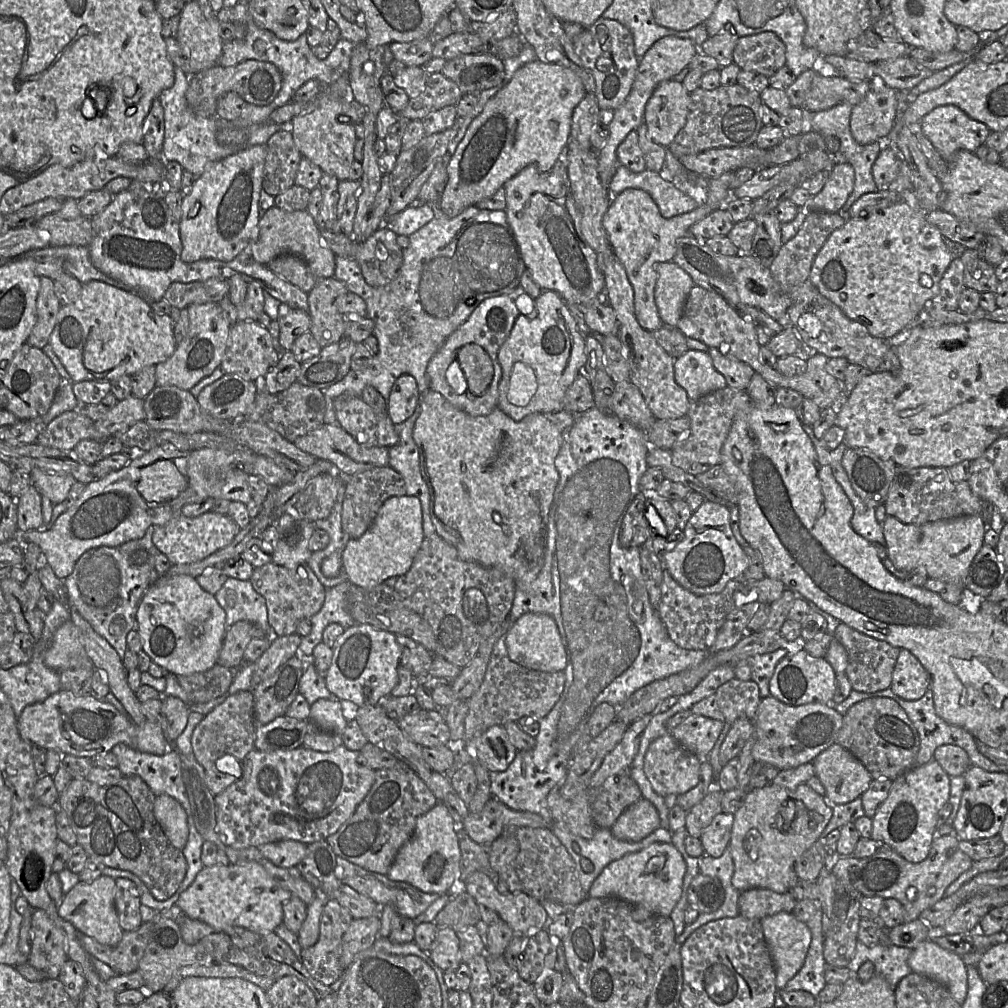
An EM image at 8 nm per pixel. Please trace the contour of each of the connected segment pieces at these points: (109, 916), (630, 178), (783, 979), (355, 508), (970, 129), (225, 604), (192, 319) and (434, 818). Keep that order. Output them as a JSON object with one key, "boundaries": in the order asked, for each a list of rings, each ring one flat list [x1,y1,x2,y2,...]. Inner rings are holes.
{"boundaries":[[[102,875,91,883,79,881,63,896,58,913,80,933,92,937,100,944,115,946,121,941,124,932,115,908,115,888,116,880,110,876]],[[619,164,610,182,609,192,615,196,622,191,634,188,647,192,657,204,664,218,672,218,696,209,699,204,677,189,663,177,663,172,645,169,635,173]],[[792,912,763,918,762,929,775,966,776,987,783,990,804,965,811,944,811,930]],[[390,465,376,467,346,476,346,488,341,510,341,526,350,538,359,538,368,529,382,504,392,496,406,495,402,475]],[[955,105,938,106,920,121,921,131,939,155,949,162,960,150,975,152,991,130]],[[228,577,214,596,226,612,228,628,238,621,245,620,253,625,259,625,266,631,267,637,273,637,266,600,256,592,250,580]],[[217,302,192,304,187,310,189,328,185,338,177,344,174,353,166,361,155,366,157,386,172,385,190,390,221,364,233,325,227,313]],[[438,802,417,818,412,836,398,851,386,876,407,882,423,892,442,895,460,888,460,859,456,824,447,807]]]}

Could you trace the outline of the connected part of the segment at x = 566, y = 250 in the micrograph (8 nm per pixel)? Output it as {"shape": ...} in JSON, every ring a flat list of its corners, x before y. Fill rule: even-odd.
{"shape":[[530,164,523,168,519,173,513,176,511,179,505,182,503,185,506,194,506,208,505,213,507,214,508,223,513,231,515,240,520,248,522,258,525,266,530,270,533,281,540,287,541,290,553,291,558,294,565,303,575,304,577,306,584,306,591,303,593,300,597,300,605,295,605,280,603,274,597,267,597,255,595,251,585,242,581,228,581,213,578,210,575,201,570,192,569,186,564,184,559,176,553,173,545,172,542,173,538,170,535,164]]}

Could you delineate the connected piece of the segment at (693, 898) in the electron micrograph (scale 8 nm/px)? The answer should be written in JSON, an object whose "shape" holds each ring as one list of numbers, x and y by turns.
{"shape":[[699,873,690,883,687,901,700,914,715,912,724,900,725,890,718,878]]}

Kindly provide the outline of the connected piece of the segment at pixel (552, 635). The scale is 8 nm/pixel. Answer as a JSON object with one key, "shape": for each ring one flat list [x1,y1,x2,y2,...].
{"shape":[[525,613,509,627,505,644,509,658,529,669,556,672,563,671,567,665,565,647,554,619,543,613]]}

